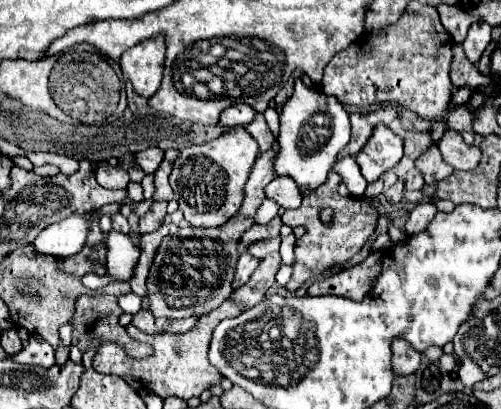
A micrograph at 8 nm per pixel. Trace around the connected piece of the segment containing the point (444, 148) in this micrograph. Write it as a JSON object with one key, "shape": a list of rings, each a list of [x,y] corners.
{"shape":[[[449,128],[439,142],[439,150],[443,160],[455,170],[473,170],[481,162],[481,150],[477,146],[463,144],[463,140],[459,140],[459,134],[449,132]]]}

